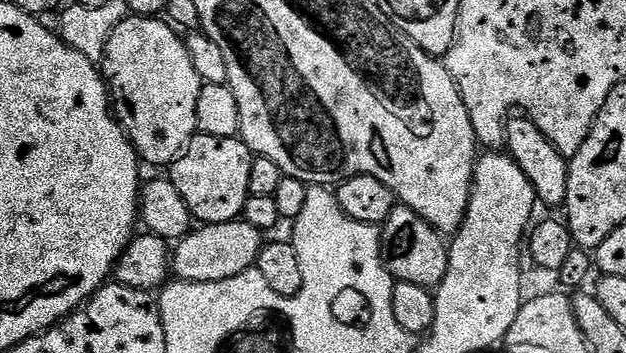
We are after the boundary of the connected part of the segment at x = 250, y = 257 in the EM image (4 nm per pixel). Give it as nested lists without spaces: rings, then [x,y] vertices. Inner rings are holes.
[[[240,218],[230,223],[206,223],[190,230],[172,248],[171,271],[183,283],[214,283],[239,277],[256,264],[263,246],[263,233]]]

